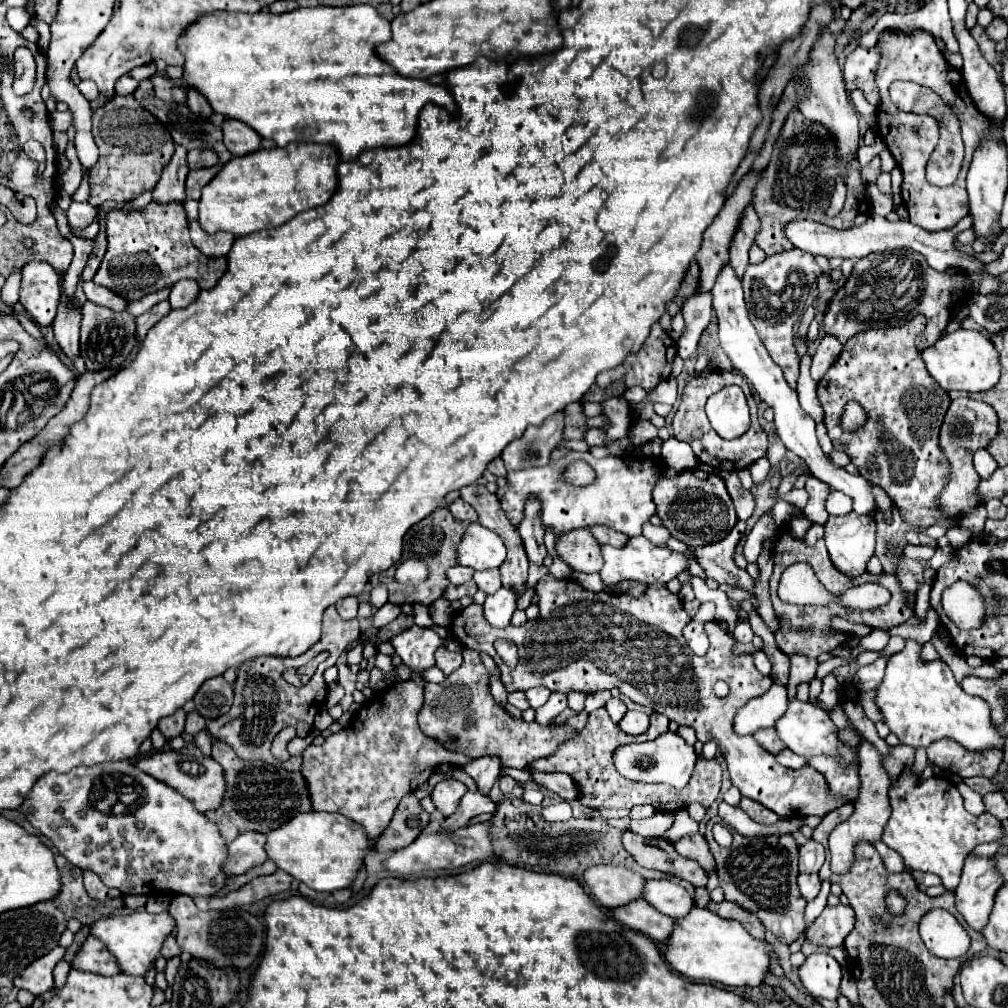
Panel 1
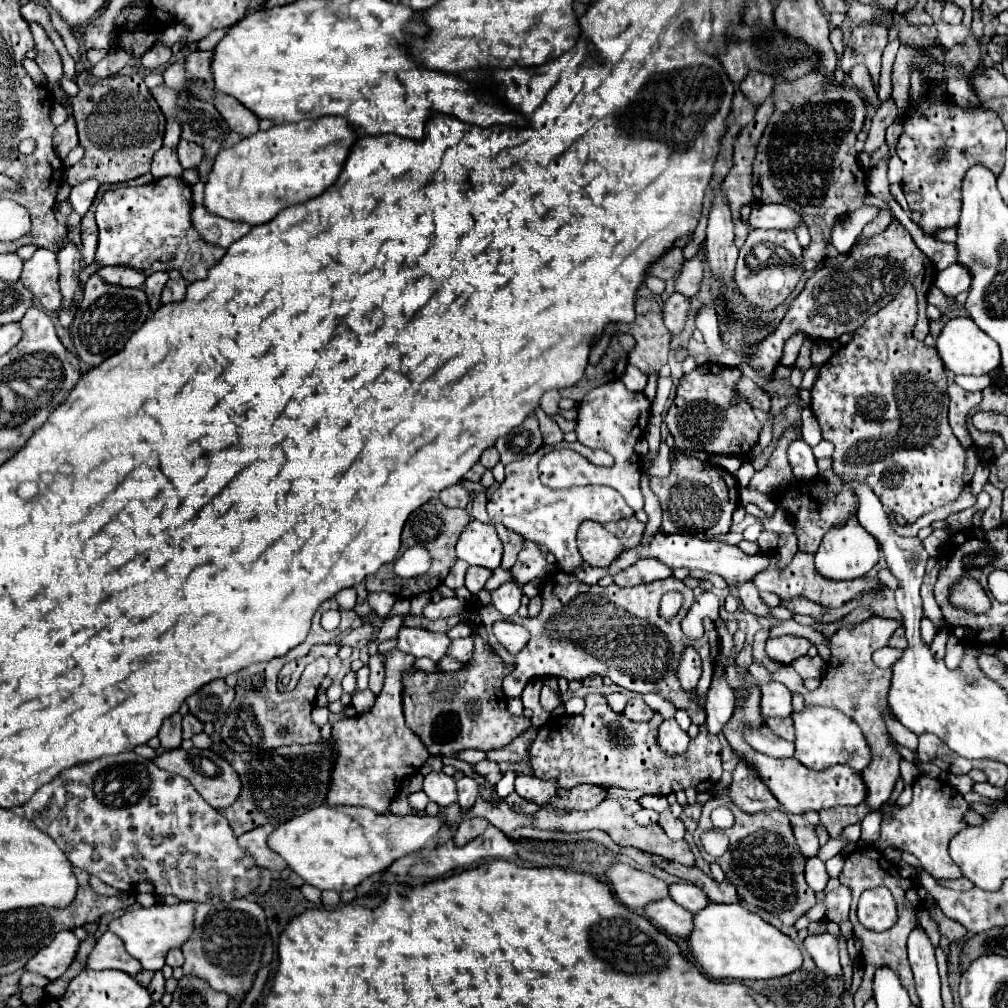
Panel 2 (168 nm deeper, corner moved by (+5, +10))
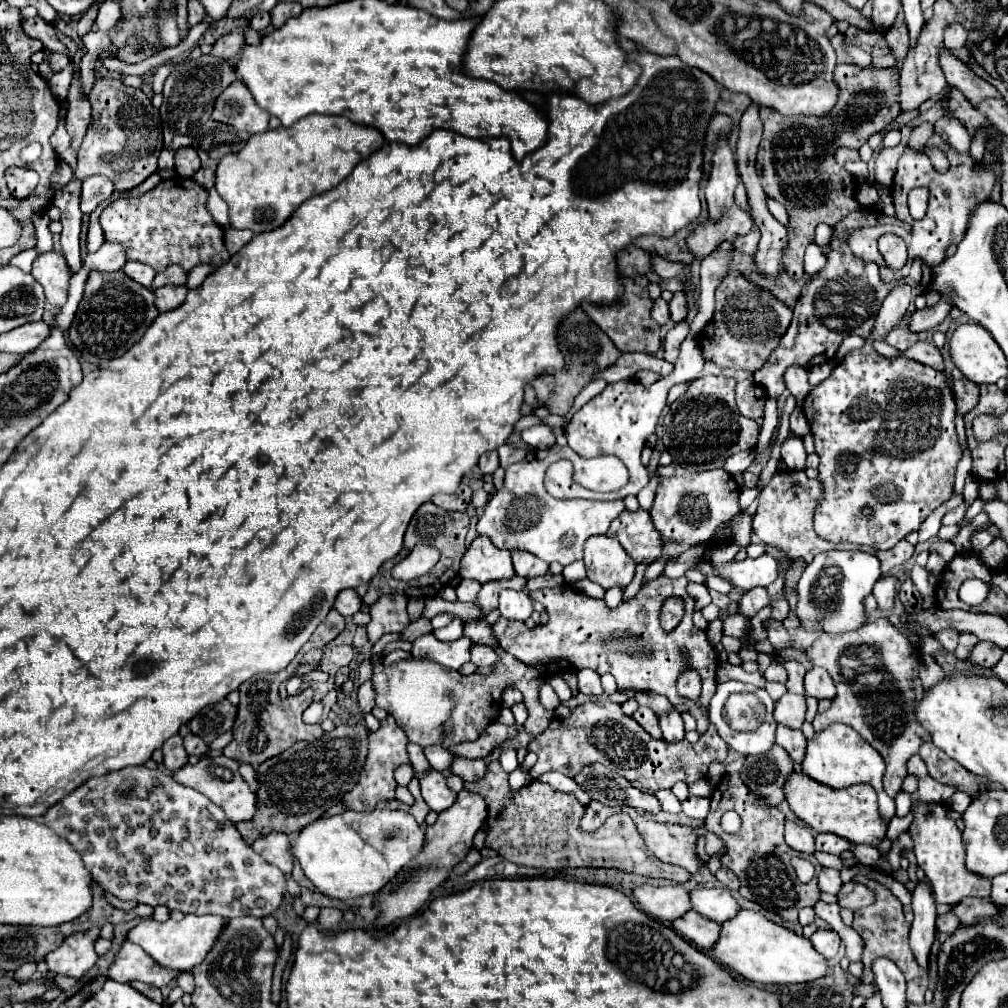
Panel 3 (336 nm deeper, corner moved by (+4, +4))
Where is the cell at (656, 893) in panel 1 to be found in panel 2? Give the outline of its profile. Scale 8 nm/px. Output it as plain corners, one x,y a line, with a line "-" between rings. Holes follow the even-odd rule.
679,882
679,884
671,884
669,886
669,894
671,898
681,904
683,908
687,908
689,912
697,914
701,908
705,908
705,904
709,904
711,900
701,892
701,888
697,888
695,884
689,882

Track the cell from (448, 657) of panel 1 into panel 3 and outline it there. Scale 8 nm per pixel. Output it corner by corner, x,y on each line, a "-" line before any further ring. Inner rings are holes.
474,644
470,648
470,662
476,666
492,666
496,660
498,660
498,656
494,654
494,650
490,646

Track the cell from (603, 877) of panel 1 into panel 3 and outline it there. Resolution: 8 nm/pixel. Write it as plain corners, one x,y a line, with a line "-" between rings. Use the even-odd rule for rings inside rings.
640,884
632,888
632,896
636,906
656,918
662,924
670,924
670,920
680,918
686,910
690,910
690,896
684,886
650,886

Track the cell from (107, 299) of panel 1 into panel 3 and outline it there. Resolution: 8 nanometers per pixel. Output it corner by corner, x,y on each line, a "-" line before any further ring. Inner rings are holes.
126,262
124,264
124,268
122,268
122,272
128,276
128,278
132,278
134,282
138,282
138,284
142,284
142,286
146,286
146,288
150,288
150,282
154,280
154,270
152,270
152,266
148,266
148,264
142,264
142,262

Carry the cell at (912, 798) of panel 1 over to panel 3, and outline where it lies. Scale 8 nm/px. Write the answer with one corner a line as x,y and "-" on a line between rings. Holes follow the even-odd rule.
916,804
914,822
908,828
908,834
912,836
914,842
914,854
918,858
918,866
924,870
928,882
932,882
936,902
954,906
966,896
978,896
978,898
990,896
990,882
986,882
986,878
976,878
962,866
964,862
962,834
956,822
948,818
946,804

